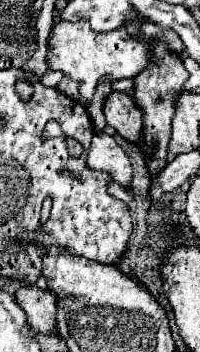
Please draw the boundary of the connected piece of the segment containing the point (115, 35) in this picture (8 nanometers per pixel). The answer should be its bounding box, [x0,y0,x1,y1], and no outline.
[45,21,149,101]

